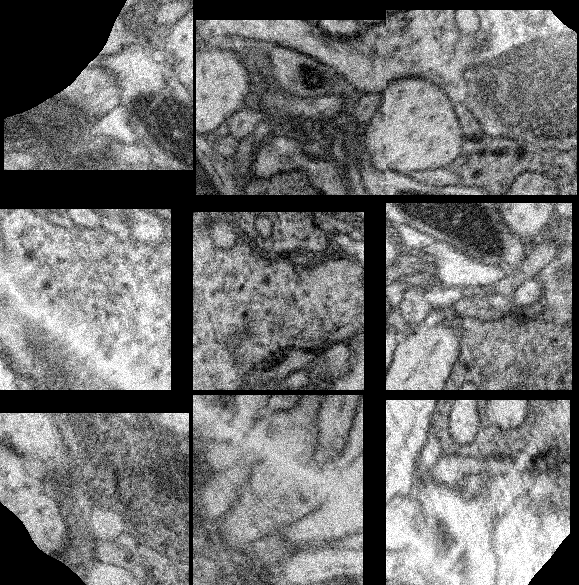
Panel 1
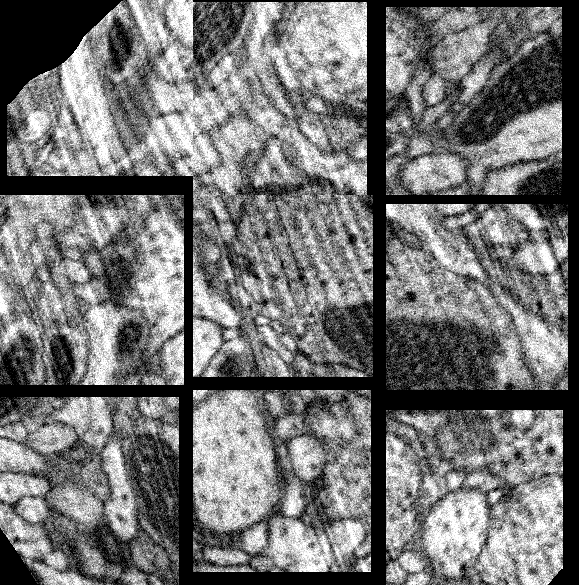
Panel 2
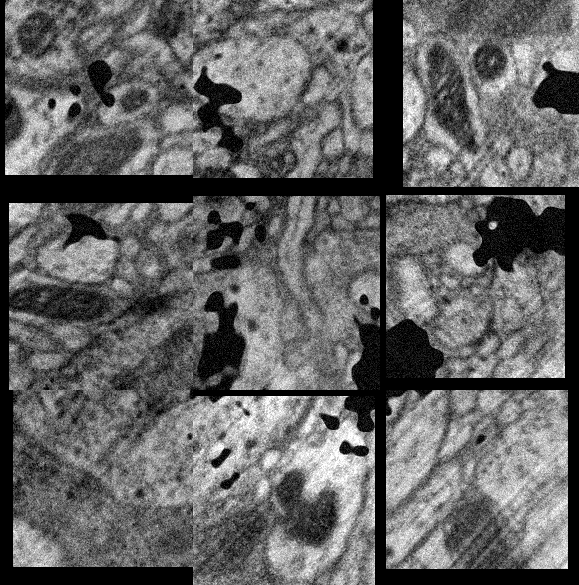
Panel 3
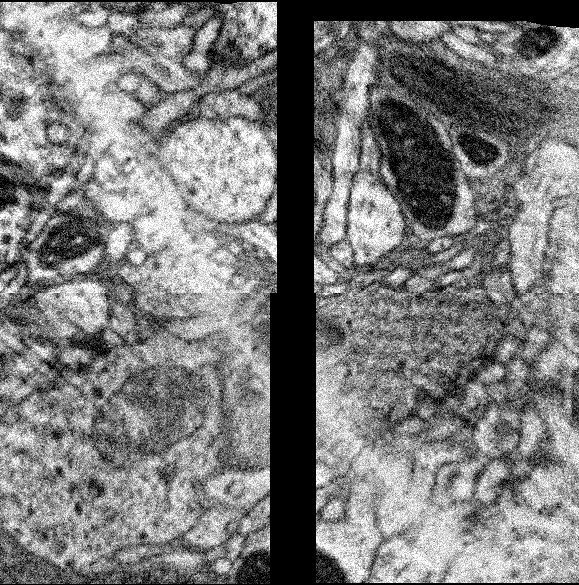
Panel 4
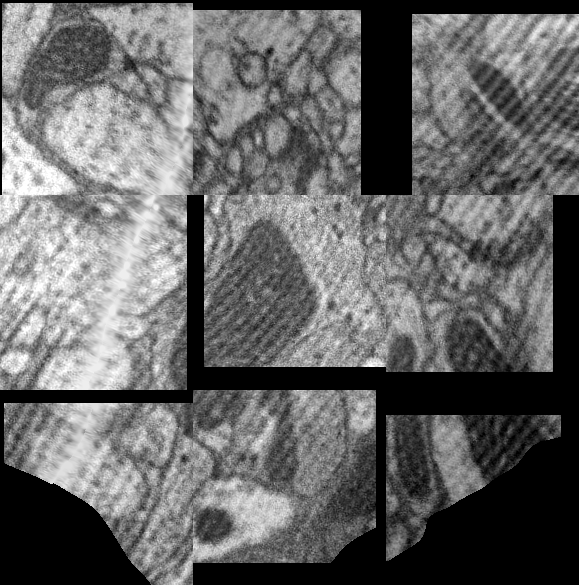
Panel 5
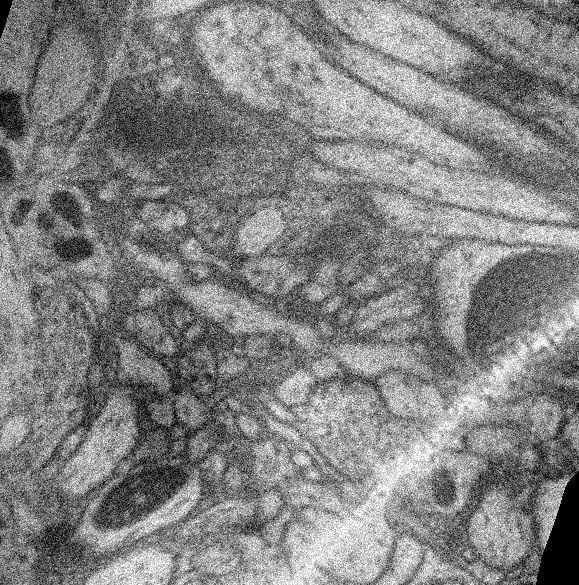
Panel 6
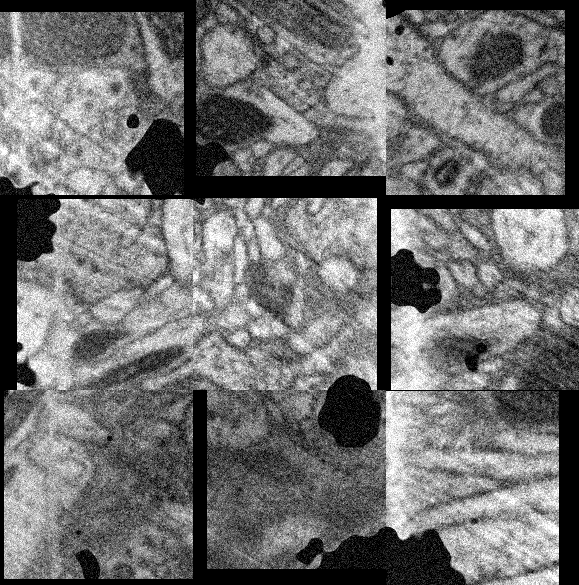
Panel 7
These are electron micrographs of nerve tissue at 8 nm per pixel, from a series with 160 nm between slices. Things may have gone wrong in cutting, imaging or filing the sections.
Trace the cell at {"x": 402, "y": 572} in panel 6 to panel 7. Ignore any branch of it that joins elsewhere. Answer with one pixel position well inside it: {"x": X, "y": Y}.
{"x": 420, "y": 142}

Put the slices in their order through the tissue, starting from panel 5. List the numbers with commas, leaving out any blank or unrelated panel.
5, 2, 4, 3, 1, 7, 6

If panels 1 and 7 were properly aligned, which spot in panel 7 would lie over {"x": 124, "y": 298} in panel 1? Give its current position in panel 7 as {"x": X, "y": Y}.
{"x": 424, "y": 441}

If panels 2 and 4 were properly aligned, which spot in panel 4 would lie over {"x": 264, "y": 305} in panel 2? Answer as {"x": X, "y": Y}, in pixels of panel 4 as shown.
{"x": 359, "y": 293}

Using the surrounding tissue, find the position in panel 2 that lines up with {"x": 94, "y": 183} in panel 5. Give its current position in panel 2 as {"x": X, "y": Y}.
{"x": 280, "y": 470}

